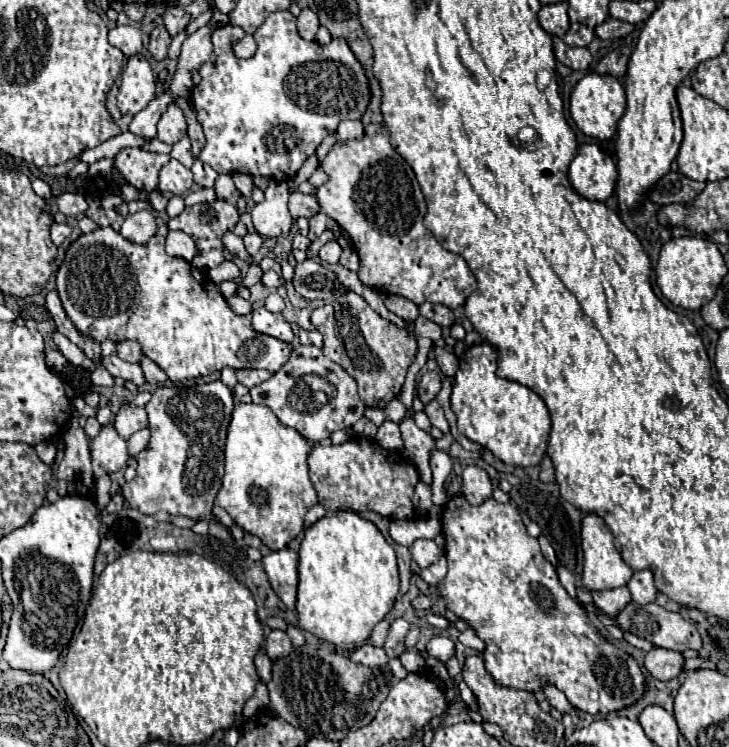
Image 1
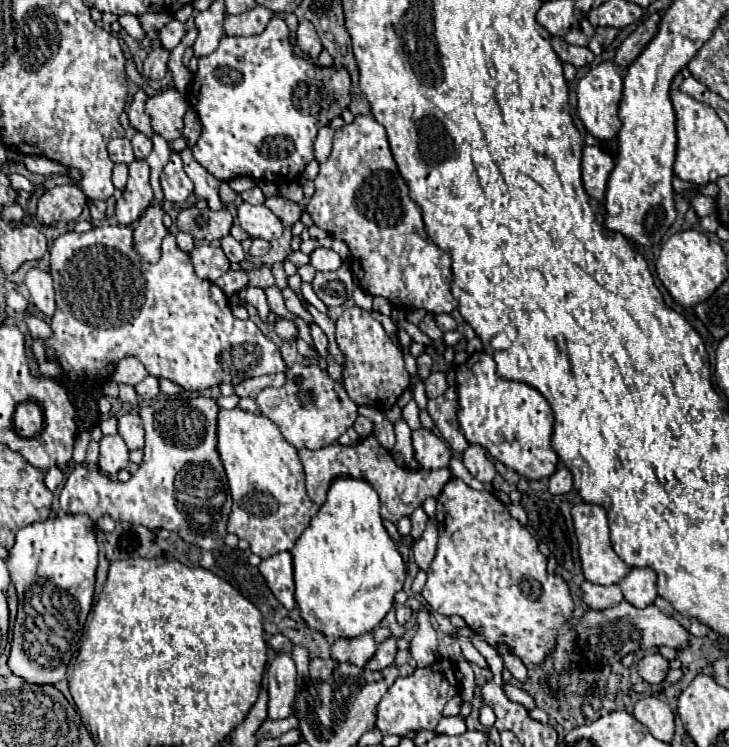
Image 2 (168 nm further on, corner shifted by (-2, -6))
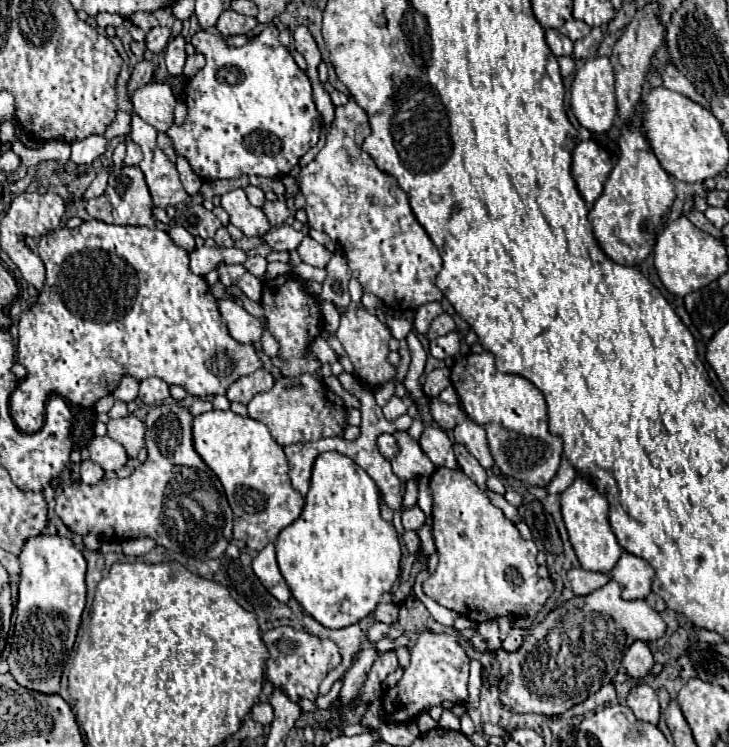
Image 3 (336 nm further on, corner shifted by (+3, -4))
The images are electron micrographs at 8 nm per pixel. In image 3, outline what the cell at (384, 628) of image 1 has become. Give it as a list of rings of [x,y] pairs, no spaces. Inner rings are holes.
[[[376,622],[368,632],[366,632],[366,636],[368,636],[368,640],[374,644],[374,642],[378,642],[380,638],[384,638],[384,636],[388,636],[388,630],[390,630],[390,626],[388,624],[382,624],[382,622]]]

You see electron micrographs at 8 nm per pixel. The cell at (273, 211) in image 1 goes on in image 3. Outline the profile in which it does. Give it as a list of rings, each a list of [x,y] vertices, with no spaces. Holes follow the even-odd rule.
[[[232,190],[222,196],[222,208],[230,216],[230,224],[240,228],[246,236],[264,236],[270,230],[270,222],[262,208],[252,206],[244,190]]]

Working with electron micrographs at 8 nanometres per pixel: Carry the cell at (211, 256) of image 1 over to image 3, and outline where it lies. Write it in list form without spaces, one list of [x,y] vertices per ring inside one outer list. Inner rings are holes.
[[[198,246],[190,252],[190,270],[198,276],[206,276],[220,264],[244,264],[246,252],[240,248],[218,248],[218,246]]]

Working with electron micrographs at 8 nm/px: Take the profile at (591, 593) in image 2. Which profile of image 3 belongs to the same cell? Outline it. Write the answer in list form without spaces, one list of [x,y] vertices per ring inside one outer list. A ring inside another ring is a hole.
[[[572,568],[568,572],[568,580],[570,580],[576,596],[588,596],[594,590],[602,588],[610,580],[610,576],[600,574],[600,572],[586,572],[582,568]]]

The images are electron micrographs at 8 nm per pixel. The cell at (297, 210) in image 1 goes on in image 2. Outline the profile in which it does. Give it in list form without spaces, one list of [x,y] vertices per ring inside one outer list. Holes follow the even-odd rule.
[[[281,196],[267,198],[265,200],[265,206],[283,222],[283,226],[293,226],[301,218],[301,212],[303,212],[295,202],[285,200]]]

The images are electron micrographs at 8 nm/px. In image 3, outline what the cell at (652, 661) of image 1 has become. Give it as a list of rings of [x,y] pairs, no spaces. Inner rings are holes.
[[[634,642],[628,652],[624,654],[624,660],[622,660],[622,666],[626,668],[626,672],[632,676],[632,678],[644,678],[652,666],[654,666],[654,658],[652,658],[652,652],[648,648],[646,642]]]

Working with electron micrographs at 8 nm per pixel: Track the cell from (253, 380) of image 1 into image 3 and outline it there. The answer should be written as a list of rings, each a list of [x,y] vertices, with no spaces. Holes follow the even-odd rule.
[[[260,368],[260,370],[252,372],[252,374],[242,376],[240,380],[236,380],[236,382],[228,388],[226,396],[228,396],[230,402],[248,404],[256,394],[266,392],[266,390],[270,390],[272,386],[274,386],[274,374],[268,372],[268,370],[264,370],[264,368]]]

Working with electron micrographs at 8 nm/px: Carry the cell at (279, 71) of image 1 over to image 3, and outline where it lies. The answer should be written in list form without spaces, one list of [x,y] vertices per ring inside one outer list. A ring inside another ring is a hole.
[[[268,24],[260,34],[250,38],[244,46],[228,46],[224,36],[198,30],[192,36],[192,46],[196,52],[204,54],[206,66],[190,78],[186,86],[186,106],[188,116],[182,126],[172,126],[168,136],[178,154],[186,156],[194,172],[210,182],[218,178],[240,178],[246,174],[266,176],[266,178],[284,178],[298,164],[298,160],[318,142],[320,136],[320,116],[314,114],[314,96],[310,78],[304,70],[298,68],[290,52],[280,44],[278,30],[274,24]]]

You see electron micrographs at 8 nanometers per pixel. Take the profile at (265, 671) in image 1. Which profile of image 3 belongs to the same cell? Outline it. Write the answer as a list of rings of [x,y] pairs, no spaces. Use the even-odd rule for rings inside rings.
[[[256,704],[256,706],[252,708],[252,712],[250,712],[250,718],[252,718],[254,722],[262,724],[262,726],[264,726],[264,724],[270,724],[272,718],[274,718],[270,704]]]

